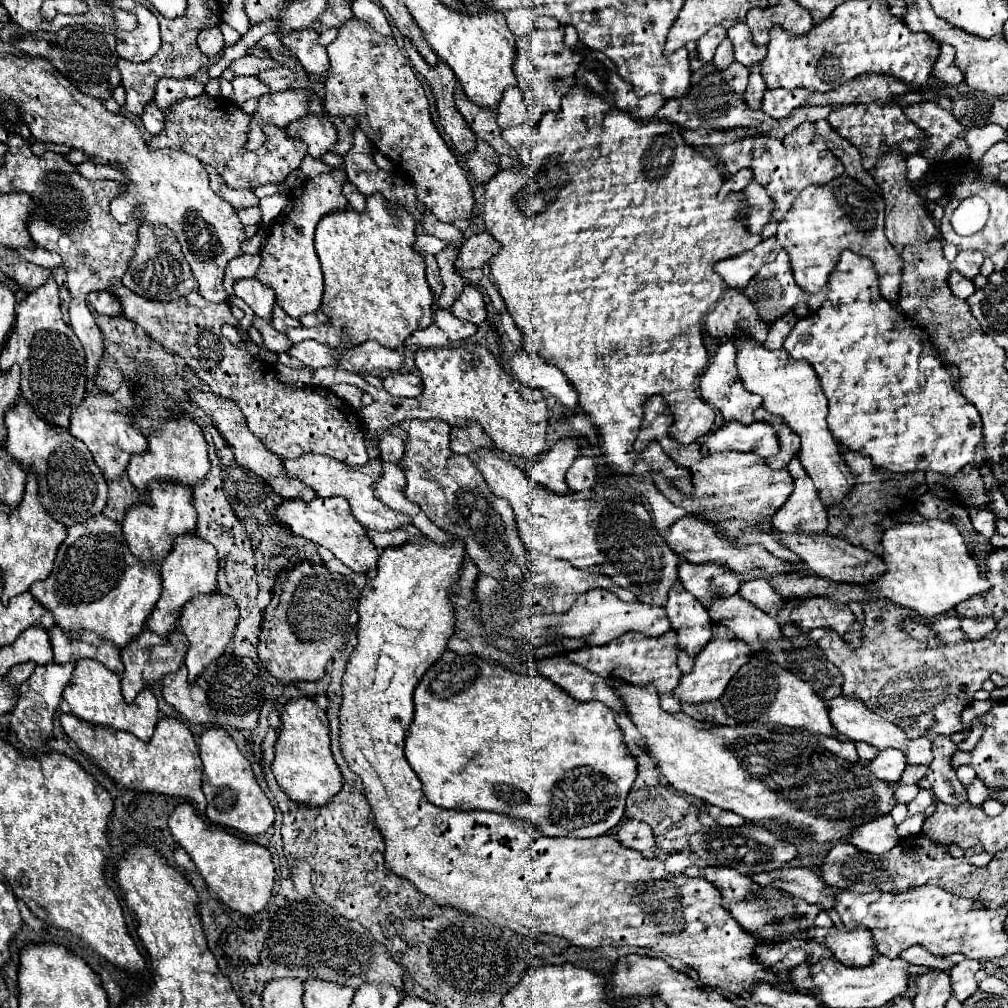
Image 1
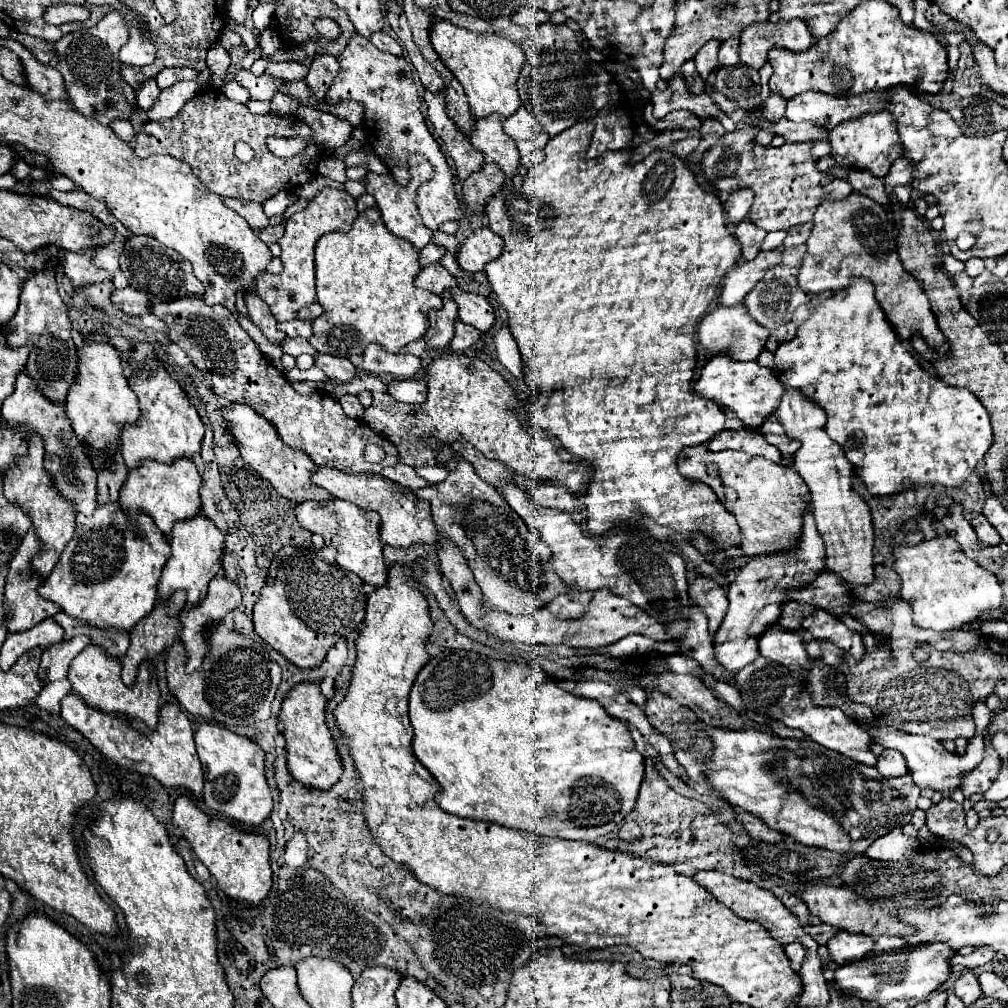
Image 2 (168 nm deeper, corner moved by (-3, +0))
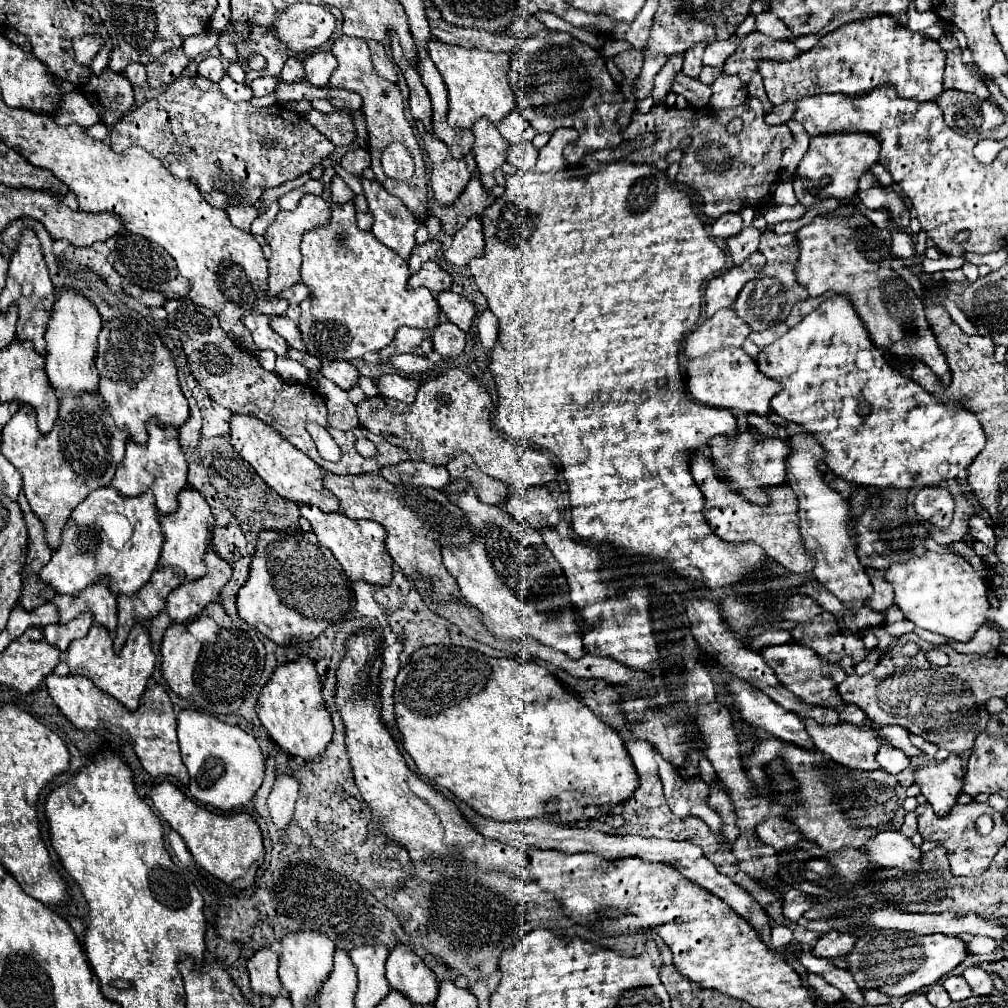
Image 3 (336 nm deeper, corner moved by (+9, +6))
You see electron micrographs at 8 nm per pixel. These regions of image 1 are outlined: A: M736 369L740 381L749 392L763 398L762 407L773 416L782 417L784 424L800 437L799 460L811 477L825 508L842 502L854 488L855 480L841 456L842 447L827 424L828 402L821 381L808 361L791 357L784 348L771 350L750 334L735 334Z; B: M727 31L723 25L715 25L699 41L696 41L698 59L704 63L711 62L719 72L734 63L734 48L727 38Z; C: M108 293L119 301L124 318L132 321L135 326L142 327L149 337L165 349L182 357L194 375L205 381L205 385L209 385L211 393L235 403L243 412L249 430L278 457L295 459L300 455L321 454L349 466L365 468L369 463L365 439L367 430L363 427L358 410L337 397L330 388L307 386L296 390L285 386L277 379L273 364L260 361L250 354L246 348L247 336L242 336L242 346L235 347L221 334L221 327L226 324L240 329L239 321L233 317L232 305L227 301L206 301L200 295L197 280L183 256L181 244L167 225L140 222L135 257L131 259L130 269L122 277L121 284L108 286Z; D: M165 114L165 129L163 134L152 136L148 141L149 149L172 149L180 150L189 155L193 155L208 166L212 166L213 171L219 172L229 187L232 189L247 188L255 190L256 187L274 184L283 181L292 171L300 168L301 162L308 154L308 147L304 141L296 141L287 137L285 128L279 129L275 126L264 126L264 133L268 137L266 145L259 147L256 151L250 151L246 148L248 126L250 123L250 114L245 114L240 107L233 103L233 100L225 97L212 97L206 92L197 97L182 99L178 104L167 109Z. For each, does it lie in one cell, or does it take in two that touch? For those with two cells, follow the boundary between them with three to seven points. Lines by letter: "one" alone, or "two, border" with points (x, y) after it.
A: one
B: two, border (726, 38), (714, 50), (710, 58), (711, 61)
C: two, border (121, 284), (146, 298), (164, 301), (171, 301), (186, 296), (192, 290), (197, 290)
D: one

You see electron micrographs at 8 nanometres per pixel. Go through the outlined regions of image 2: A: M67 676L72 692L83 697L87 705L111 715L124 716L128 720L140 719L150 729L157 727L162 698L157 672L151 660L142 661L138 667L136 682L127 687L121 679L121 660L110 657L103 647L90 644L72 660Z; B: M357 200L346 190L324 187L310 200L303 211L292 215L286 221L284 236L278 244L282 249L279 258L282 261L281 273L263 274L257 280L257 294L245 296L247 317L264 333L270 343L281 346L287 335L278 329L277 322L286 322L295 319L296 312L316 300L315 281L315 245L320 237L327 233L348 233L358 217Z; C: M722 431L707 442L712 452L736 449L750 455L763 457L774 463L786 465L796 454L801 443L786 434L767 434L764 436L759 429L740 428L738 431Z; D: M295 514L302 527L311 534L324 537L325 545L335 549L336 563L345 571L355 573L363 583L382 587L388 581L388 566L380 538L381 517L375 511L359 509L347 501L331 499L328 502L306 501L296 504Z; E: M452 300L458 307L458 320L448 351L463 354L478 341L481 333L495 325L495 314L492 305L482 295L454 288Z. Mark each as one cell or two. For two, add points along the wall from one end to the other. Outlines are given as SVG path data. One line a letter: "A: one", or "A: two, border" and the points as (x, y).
A: one
B: two, border (256, 294), (266, 303), (277, 321)
C: two, border (764, 437), (776, 448), (787, 459)
D: one
E: two, border (458, 320), (474, 326), (481, 332)

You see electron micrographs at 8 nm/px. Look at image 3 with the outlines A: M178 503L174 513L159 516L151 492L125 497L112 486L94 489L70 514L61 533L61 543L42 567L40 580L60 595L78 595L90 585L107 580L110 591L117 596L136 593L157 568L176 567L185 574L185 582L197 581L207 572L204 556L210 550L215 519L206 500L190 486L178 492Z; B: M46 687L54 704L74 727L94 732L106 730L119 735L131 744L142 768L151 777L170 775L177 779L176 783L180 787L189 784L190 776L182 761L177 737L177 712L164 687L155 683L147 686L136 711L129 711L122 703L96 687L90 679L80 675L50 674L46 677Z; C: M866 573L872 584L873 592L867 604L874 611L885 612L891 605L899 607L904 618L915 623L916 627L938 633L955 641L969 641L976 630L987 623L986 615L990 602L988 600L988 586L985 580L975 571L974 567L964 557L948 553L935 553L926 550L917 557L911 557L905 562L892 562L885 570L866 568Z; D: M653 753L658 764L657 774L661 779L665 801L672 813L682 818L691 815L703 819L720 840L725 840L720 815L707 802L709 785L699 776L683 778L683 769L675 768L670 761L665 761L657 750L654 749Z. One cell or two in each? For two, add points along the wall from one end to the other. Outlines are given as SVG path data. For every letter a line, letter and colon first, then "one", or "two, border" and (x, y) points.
A: two, border (159, 516), (158, 523), (163, 536), (158, 560), (159, 567)
B: one
C: two, border (884, 570), (883, 576), (892, 587), (895, 603)
D: one

